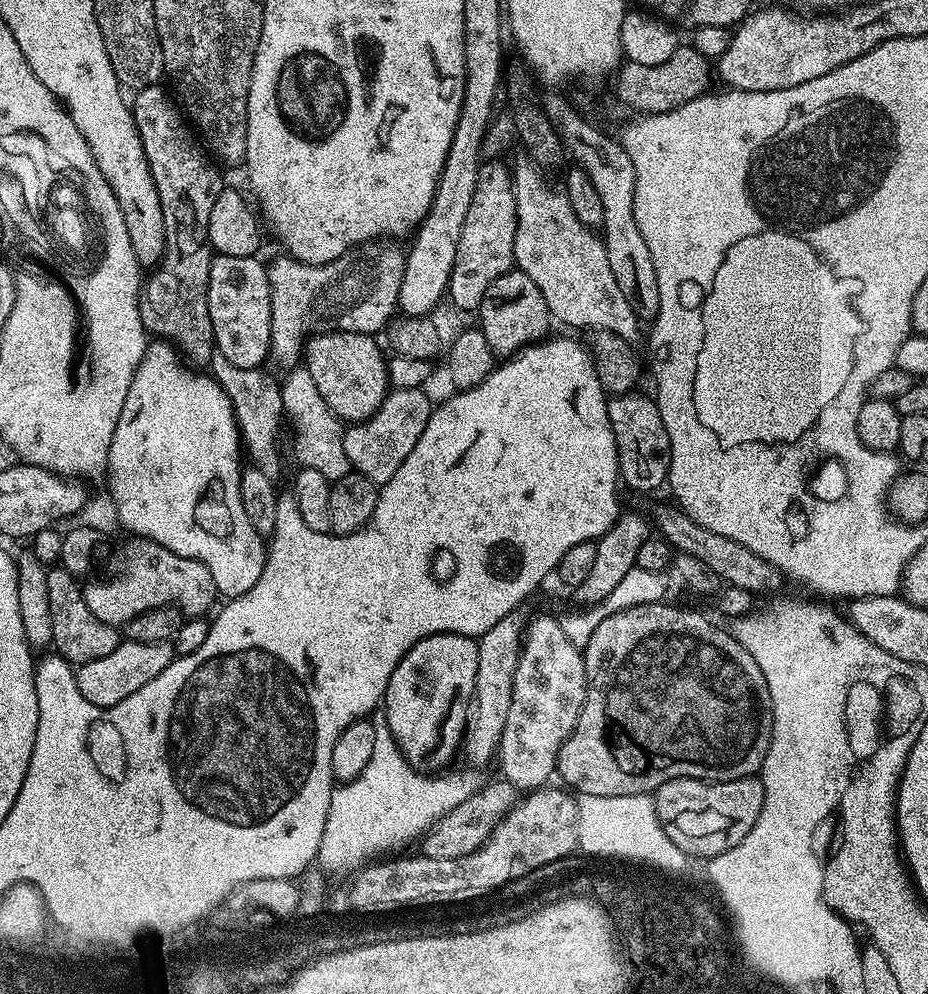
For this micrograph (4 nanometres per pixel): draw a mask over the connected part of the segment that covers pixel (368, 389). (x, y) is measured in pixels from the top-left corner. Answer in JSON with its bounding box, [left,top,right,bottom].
[302,332,390,422]

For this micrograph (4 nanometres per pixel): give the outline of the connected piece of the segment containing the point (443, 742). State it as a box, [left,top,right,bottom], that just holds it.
[382,632,478,770]

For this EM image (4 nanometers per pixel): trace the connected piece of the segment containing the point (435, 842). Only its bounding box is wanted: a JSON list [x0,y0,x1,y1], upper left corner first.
[419,778,514,858]

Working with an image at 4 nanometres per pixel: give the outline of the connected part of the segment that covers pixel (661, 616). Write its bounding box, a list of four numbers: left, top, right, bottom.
[556,602,772,796]

